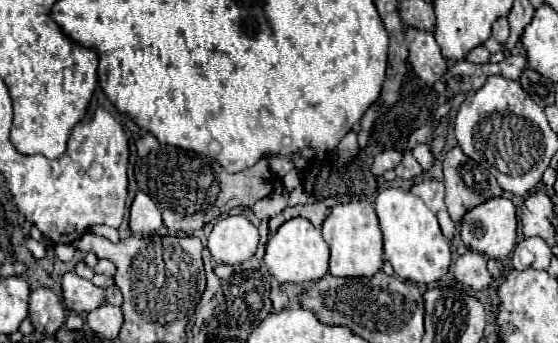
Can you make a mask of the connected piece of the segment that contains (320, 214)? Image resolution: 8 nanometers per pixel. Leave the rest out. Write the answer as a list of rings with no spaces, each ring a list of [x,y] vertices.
[[[314,201],[310,205],[296,205],[296,207],[284,209],[280,215],[276,215],[274,219],[270,219],[268,221],[268,229],[270,229],[270,233],[276,233],[276,229],[282,223],[286,223],[286,221],[290,221],[294,217],[306,217],[316,229],[320,229],[322,223],[324,223],[324,219],[326,219],[326,215],[328,215],[328,207],[322,201]]]

